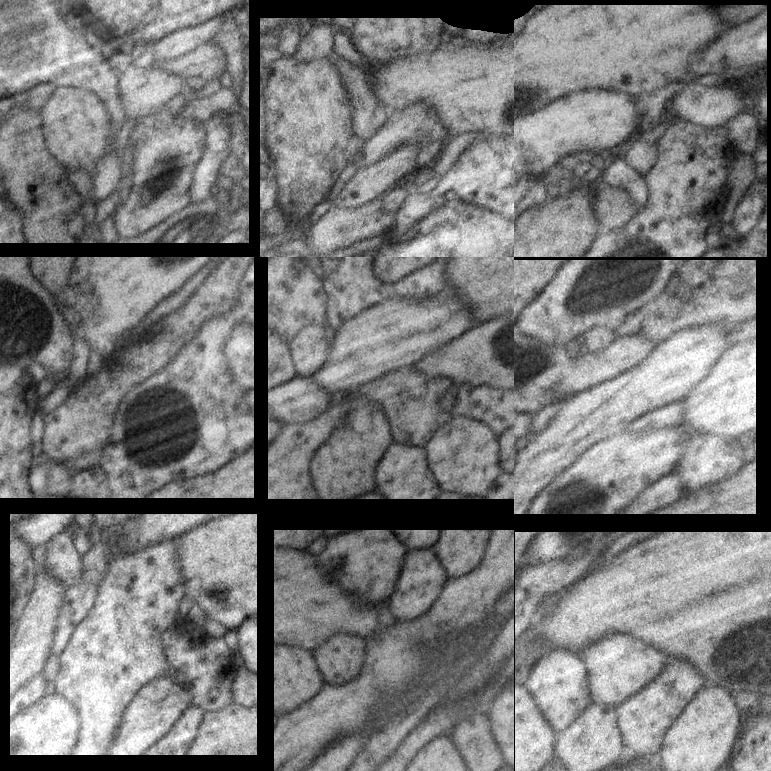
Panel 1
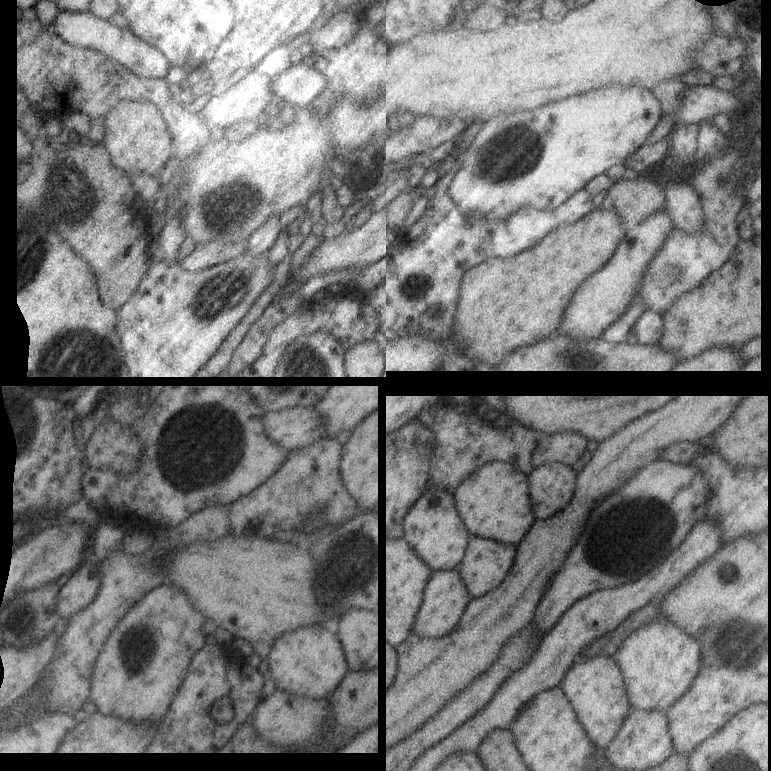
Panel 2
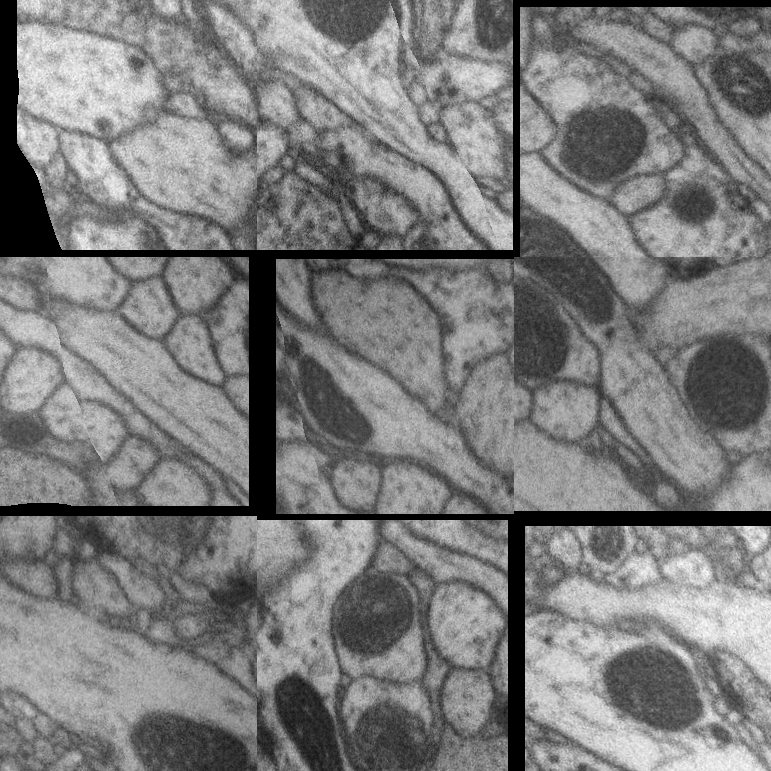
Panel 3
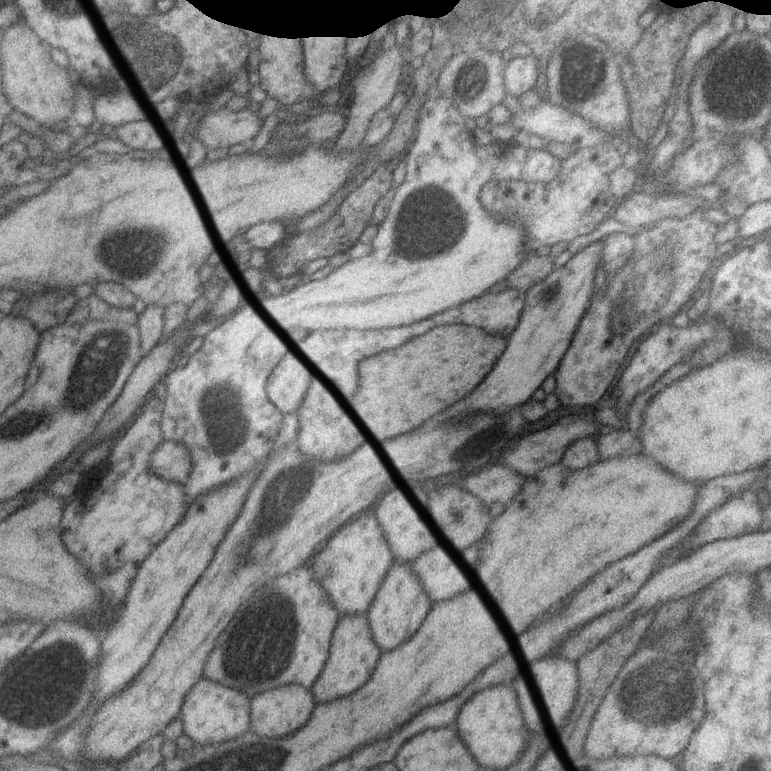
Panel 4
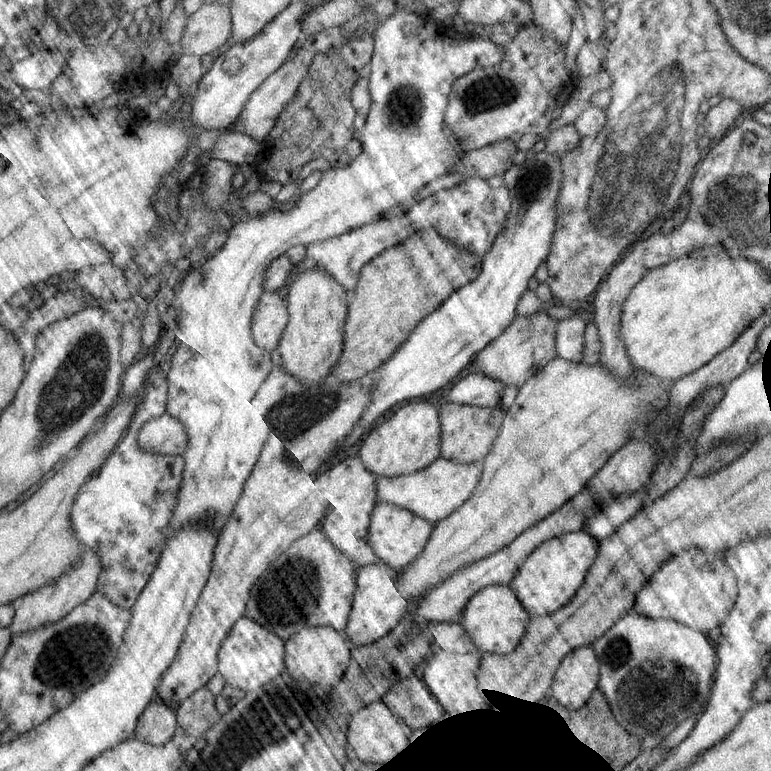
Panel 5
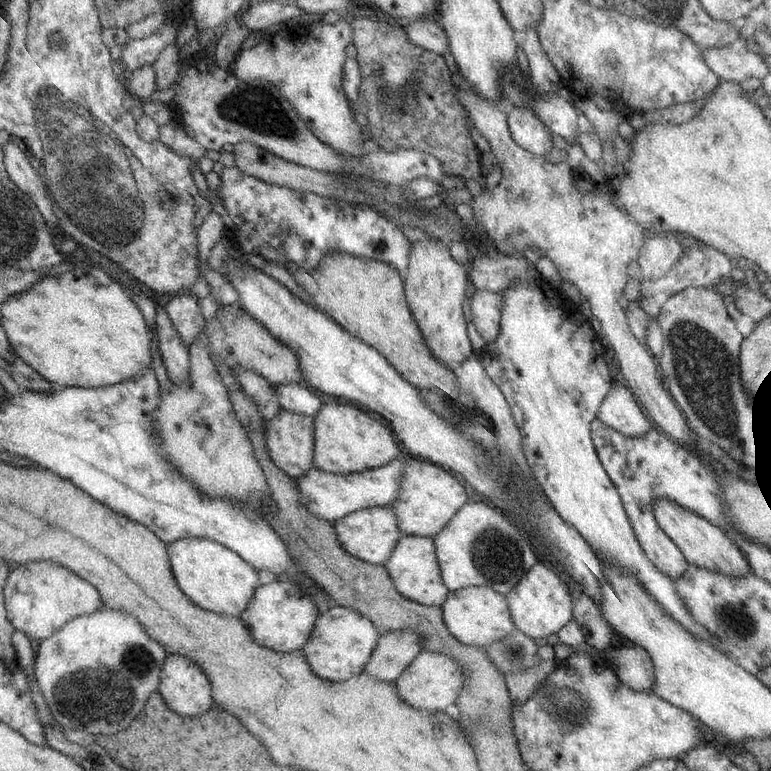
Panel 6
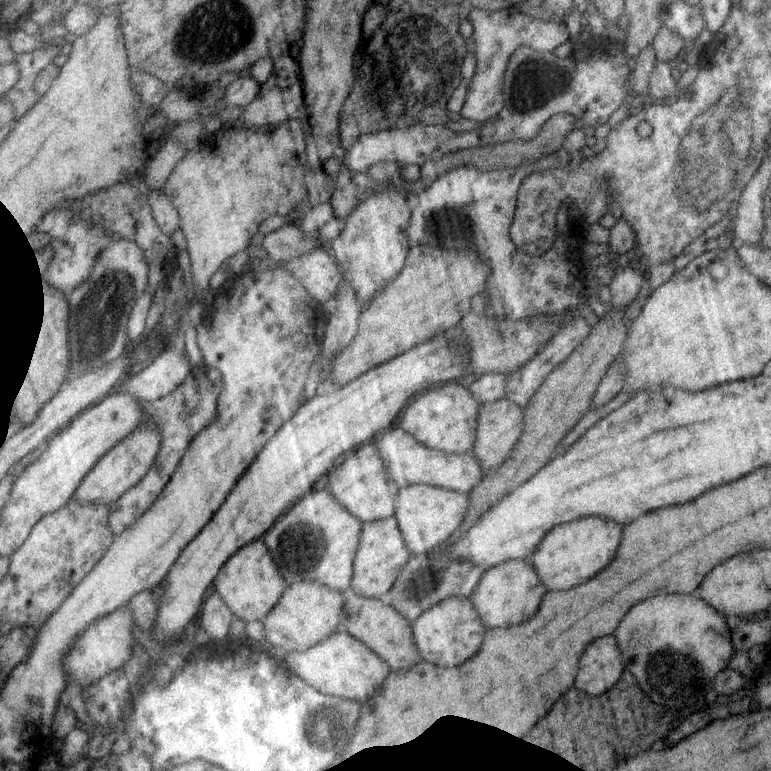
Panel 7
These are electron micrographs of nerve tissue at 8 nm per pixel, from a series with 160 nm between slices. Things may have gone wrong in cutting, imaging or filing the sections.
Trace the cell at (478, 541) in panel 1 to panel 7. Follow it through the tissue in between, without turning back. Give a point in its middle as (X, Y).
(427, 515)

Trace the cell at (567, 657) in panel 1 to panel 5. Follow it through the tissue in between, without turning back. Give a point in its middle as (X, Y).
(494, 618)

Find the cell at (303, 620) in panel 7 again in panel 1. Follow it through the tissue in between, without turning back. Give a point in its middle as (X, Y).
(340, 658)

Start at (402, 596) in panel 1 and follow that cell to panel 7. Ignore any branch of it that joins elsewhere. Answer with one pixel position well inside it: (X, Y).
(381, 553)

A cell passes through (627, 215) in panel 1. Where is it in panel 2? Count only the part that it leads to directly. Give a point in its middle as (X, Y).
(634, 200)

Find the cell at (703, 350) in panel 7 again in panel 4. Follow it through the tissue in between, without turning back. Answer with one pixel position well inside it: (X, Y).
(732, 416)

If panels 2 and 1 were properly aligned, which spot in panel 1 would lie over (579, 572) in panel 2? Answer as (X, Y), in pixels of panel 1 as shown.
(530, 561)

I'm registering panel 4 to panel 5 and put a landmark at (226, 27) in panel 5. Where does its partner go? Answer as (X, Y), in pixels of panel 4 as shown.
(264, 122)

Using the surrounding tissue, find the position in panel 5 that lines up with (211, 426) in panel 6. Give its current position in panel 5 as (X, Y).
(535, 424)

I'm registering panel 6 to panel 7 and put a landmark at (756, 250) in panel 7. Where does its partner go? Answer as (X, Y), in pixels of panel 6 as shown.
(51, 268)

